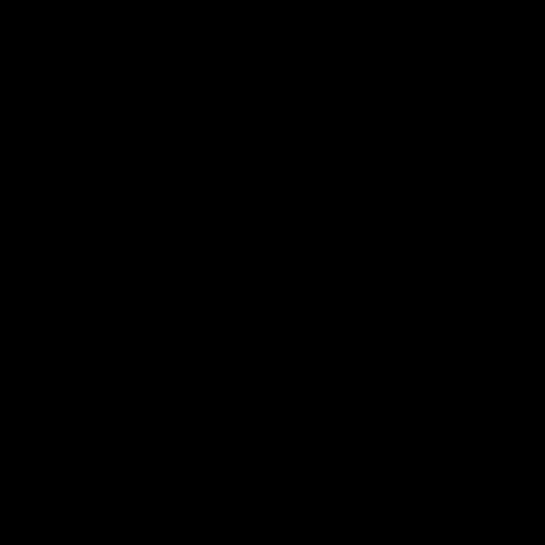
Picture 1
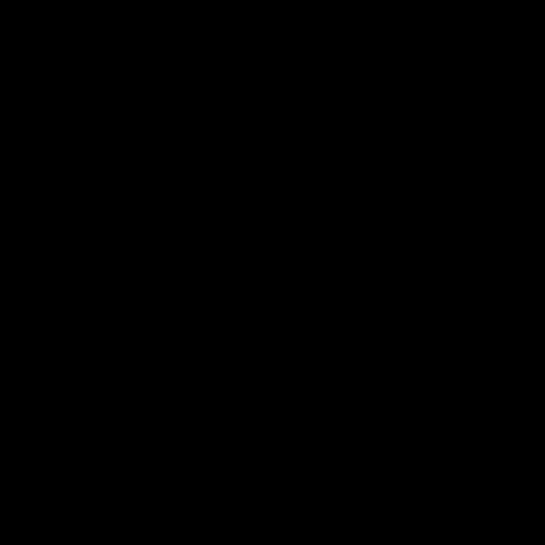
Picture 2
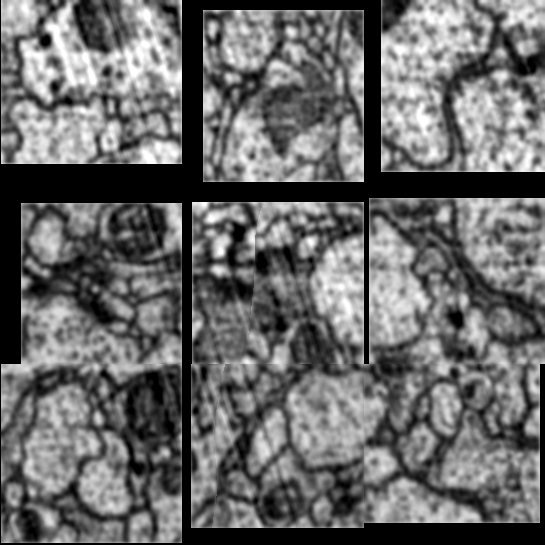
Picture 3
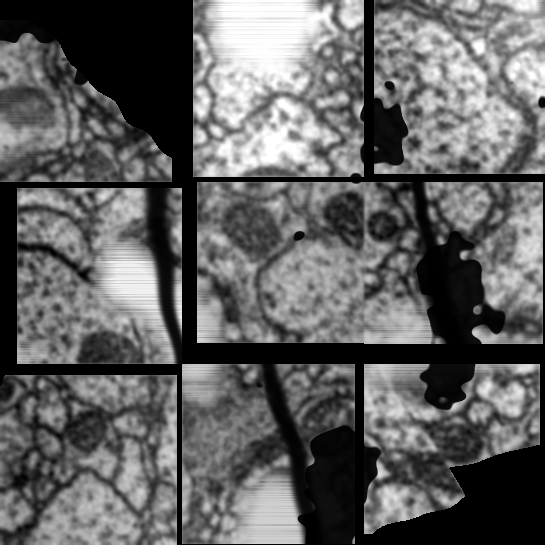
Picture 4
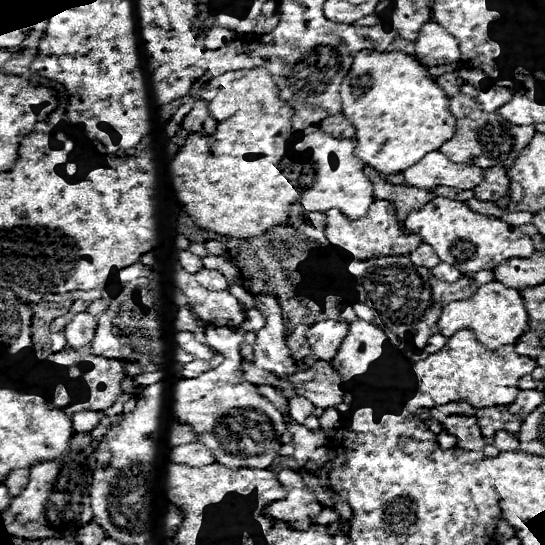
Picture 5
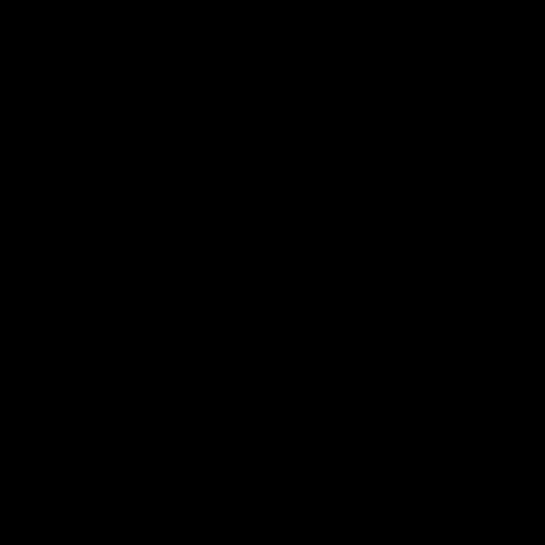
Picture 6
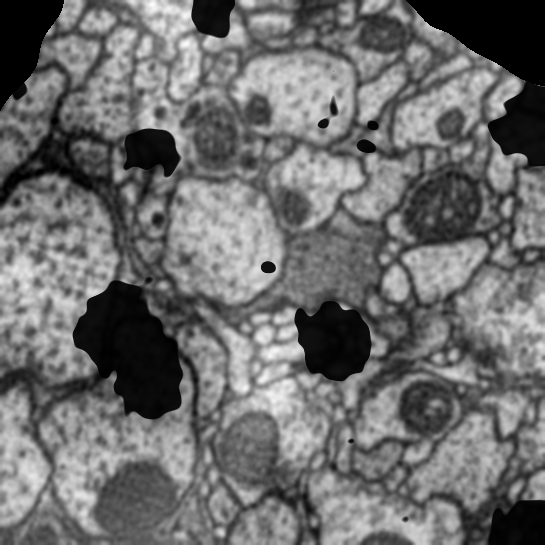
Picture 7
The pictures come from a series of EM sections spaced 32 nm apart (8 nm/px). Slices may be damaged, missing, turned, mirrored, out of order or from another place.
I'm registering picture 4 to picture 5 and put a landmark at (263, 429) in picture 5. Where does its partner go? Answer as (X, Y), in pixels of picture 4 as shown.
(323, 412)

